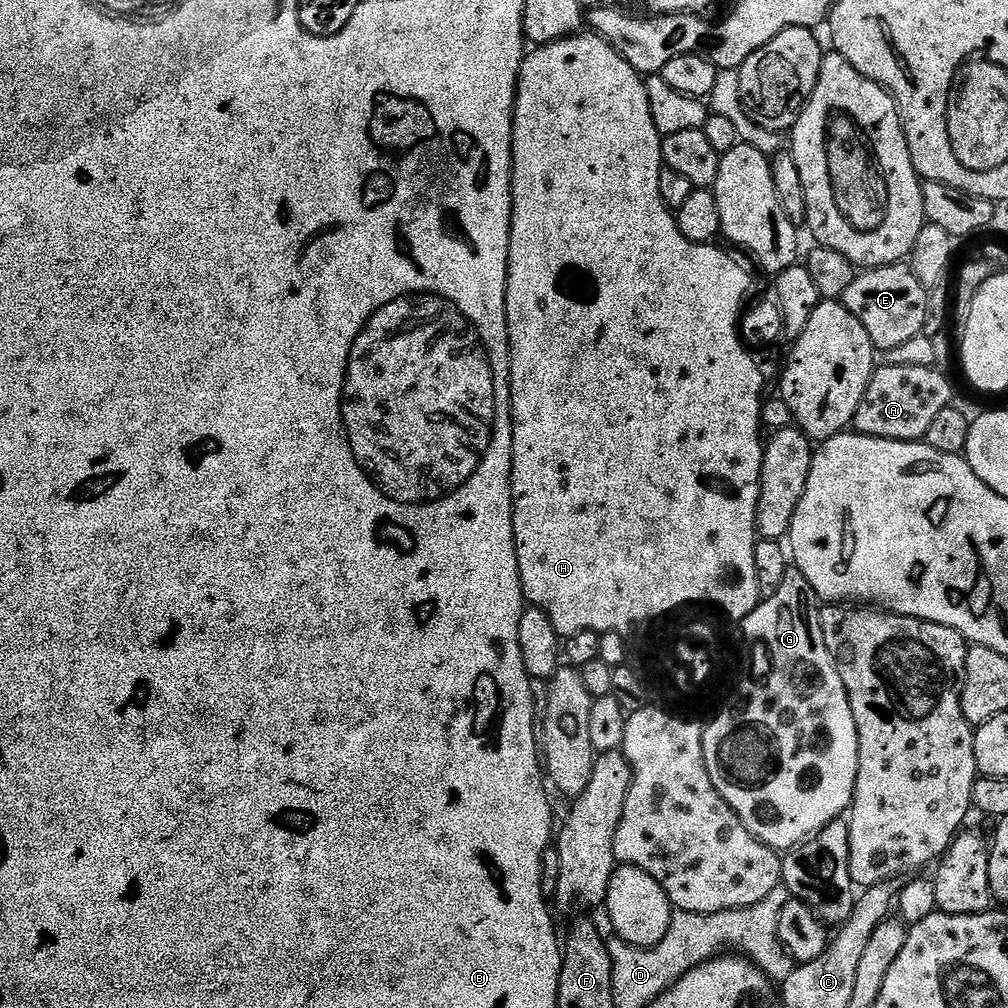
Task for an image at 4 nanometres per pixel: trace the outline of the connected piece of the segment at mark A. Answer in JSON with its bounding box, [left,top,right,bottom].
[851,363,953,441]

